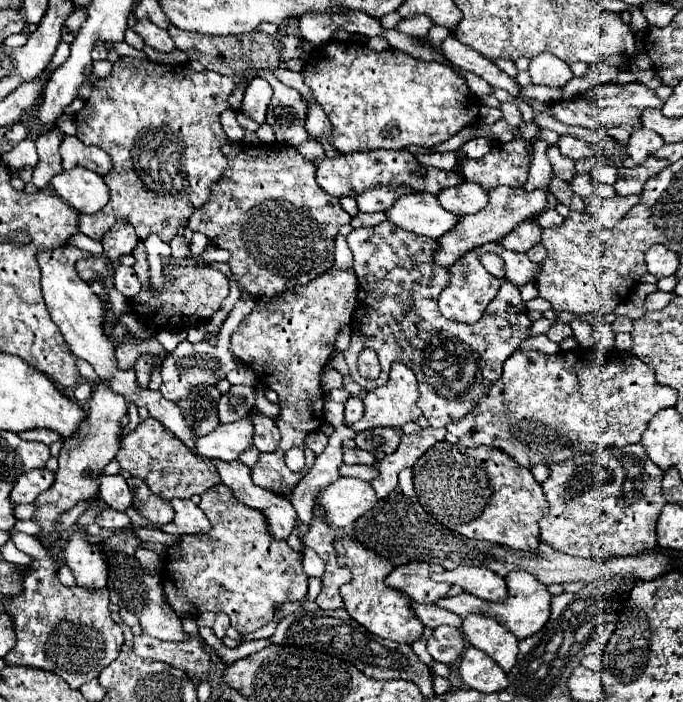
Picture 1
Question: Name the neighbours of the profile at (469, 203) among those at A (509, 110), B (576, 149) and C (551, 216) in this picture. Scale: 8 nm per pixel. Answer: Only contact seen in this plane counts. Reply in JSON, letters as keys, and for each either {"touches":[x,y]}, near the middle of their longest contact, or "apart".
{"A":"apart","B":"apart","C":"apart"}

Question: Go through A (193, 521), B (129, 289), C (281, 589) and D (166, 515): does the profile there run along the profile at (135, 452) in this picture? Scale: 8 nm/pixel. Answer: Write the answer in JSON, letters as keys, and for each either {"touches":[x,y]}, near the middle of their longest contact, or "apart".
{"A":{"touches":[179,498]},"B":"apart","C":{"touches":[210,488]},"D":{"touches":[149,489]}}

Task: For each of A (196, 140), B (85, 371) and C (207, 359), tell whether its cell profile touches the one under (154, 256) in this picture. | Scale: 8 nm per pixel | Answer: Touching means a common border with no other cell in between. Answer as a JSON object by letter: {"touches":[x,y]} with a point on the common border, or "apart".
{"A":{"touches":[157,236]},"B":"apart","C":"apart"}

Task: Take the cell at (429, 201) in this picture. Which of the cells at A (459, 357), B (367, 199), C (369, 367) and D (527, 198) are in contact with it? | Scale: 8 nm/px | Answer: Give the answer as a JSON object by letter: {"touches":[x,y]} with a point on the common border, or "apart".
{"A":{"touches":[411,232]},"B":{"touches":[397,200]},"C":"apart","D":{"touches":[451,228]}}

